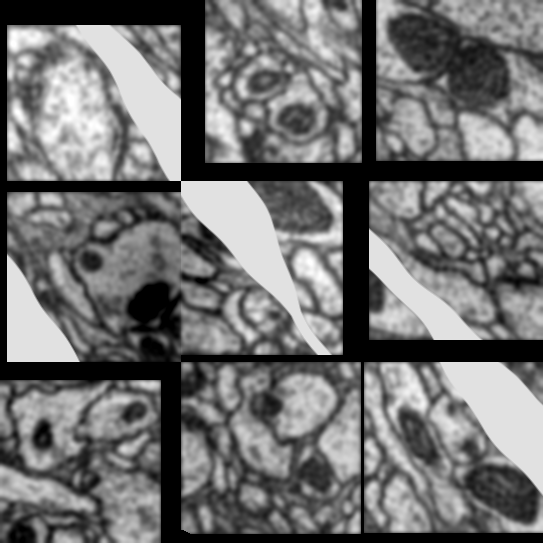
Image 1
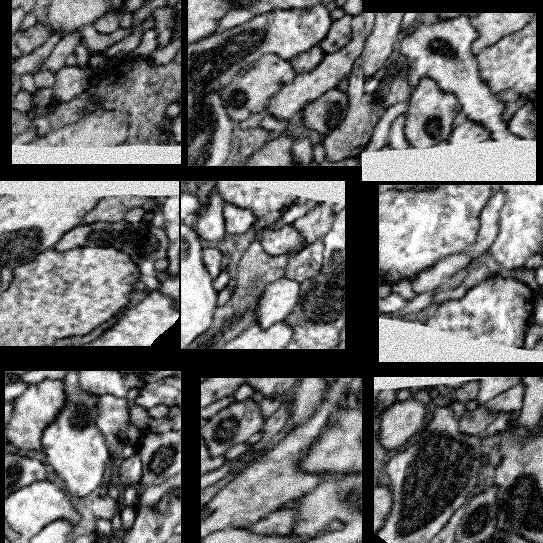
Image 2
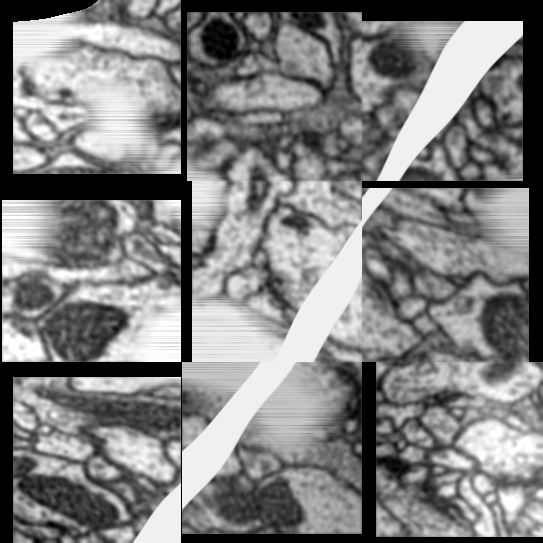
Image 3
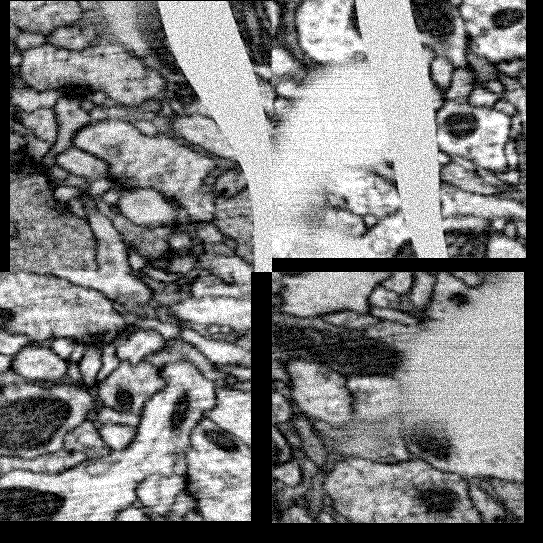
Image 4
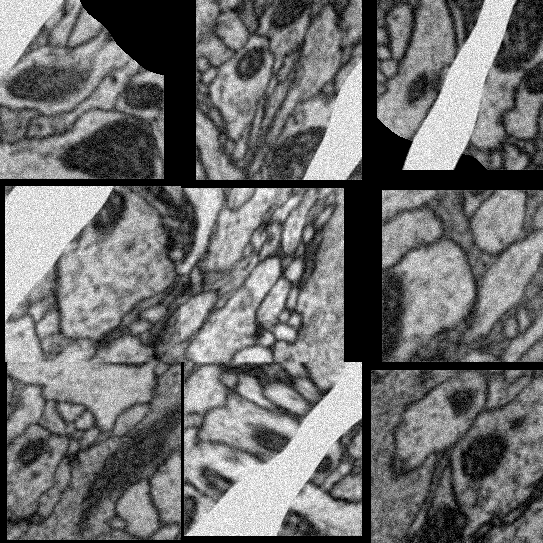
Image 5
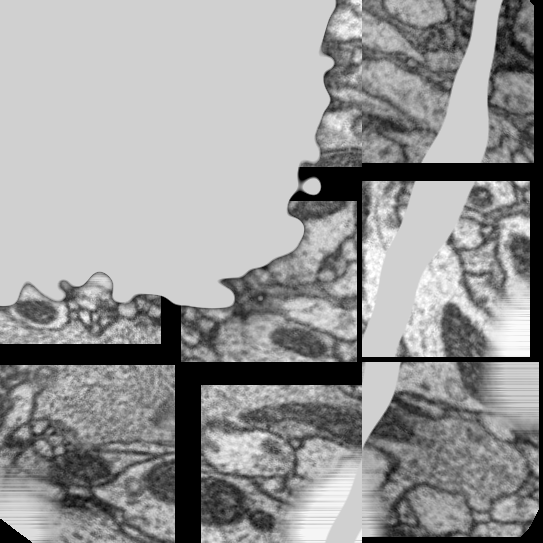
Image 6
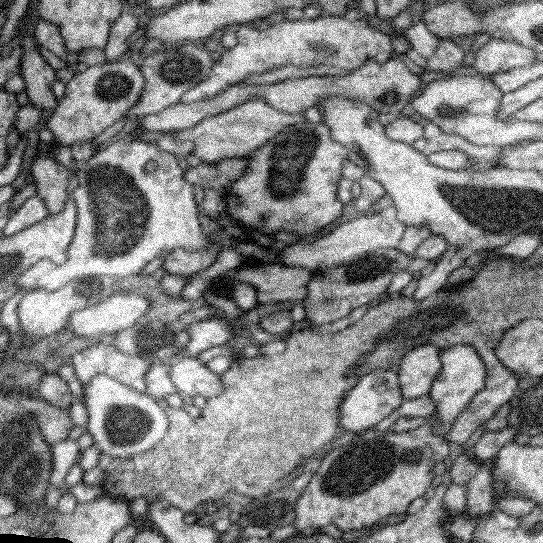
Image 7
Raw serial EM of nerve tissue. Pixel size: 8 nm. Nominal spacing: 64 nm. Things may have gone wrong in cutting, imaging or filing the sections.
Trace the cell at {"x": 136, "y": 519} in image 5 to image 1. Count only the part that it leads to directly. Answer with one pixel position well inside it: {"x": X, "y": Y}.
{"x": 487, "y": 143}

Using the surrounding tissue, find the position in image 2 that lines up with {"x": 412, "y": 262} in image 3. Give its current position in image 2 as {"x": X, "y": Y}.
{"x": 228, "y": 535}

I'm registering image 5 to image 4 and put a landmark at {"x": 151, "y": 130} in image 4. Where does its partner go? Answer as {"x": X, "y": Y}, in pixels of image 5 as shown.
{"x": 220, "y": 304}

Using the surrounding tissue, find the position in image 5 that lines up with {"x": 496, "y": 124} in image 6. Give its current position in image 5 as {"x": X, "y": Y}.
{"x": 203, "y": 378}

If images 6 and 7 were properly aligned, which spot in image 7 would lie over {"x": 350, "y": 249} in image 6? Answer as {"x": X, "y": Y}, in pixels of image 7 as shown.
{"x": 353, "y": 172}

